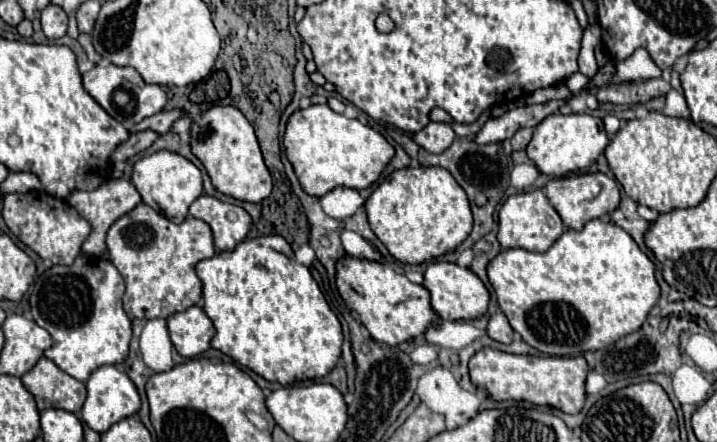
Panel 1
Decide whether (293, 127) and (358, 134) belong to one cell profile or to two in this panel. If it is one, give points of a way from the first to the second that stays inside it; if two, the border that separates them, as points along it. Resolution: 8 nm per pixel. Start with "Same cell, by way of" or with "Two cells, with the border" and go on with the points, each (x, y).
Same cell, by way of (315, 141), (330, 135)

